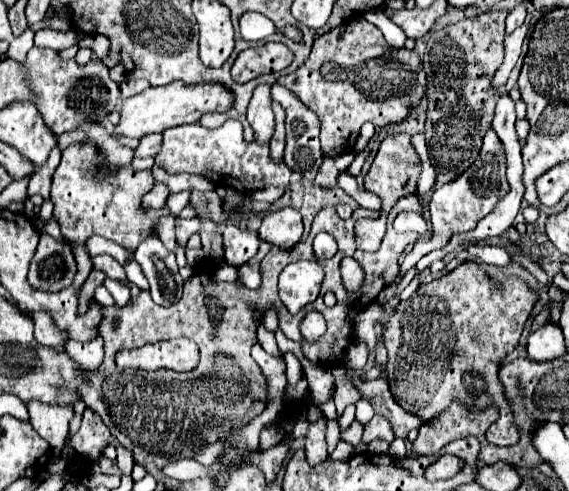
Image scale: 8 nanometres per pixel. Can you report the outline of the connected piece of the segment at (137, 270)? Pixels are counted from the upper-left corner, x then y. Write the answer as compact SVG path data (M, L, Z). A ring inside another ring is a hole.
M129 252L129 262L125 264L125 274L127 274L127 280L129 280L129 282L133 282L133 284L137 284L139 288L149 288L149 284L147 284L147 280L145 280L145 276L143 276L141 266L139 266L139 264L137 264L137 260L133 258L133 252Z

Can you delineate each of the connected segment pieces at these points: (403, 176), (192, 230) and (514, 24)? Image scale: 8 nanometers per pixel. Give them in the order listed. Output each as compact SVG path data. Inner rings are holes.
M409 134L387 136L379 146L379 152L369 168L369 174L365 176L365 190L381 198L381 214L387 218L389 210L399 198L409 196L417 190L417 178L419 178L419 156L411 144L411 136Z
M177 218L175 220L175 234L177 234L177 242L181 246L187 244L187 240L193 236L193 234L199 234L201 232L201 218L191 218L191 220L183 220L183 218Z
M519 6L519 8L515 8L513 12L509 12L509 16L507 16L507 26L505 26L505 34L509 34L509 32L513 32L515 28L519 28L521 24L523 24L523 20L525 20L525 16L527 16L527 10L523 8L523 6Z

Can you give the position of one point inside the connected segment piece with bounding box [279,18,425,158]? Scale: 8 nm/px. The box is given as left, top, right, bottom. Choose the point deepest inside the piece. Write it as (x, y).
(346, 80)

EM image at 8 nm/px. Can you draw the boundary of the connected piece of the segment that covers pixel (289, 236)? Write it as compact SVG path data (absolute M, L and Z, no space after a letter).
M281 208L277 212L269 212L263 216L259 236L269 240L275 246L289 248L301 240L303 222L301 212L297 208Z

